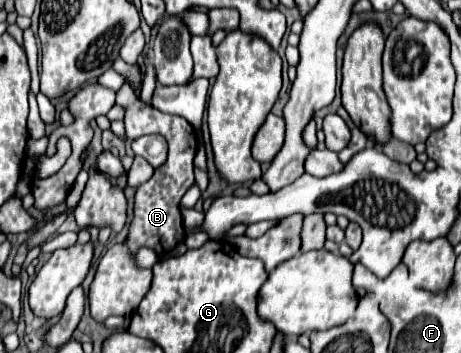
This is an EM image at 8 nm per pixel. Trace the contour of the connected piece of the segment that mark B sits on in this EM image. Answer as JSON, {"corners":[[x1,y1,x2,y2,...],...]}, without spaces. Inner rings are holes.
{"corners":[[126,84,118,94,116,94,116,104,124,106,126,116,124,116,124,128,126,136,144,136,144,134,162,134,168,142,168,160,154,170,154,176,142,184,136,192,136,204,134,204,134,222,130,226,128,234,128,248,132,252,138,252,140,246,152,248,158,256,164,256,166,250,180,238,184,236,184,226,182,226,182,216,180,216,180,200,184,192,194,184,194,168,192,160,196,154,196,134,192,124,188,124,184,118,178,116,168,116,136,98,134,90]]}

